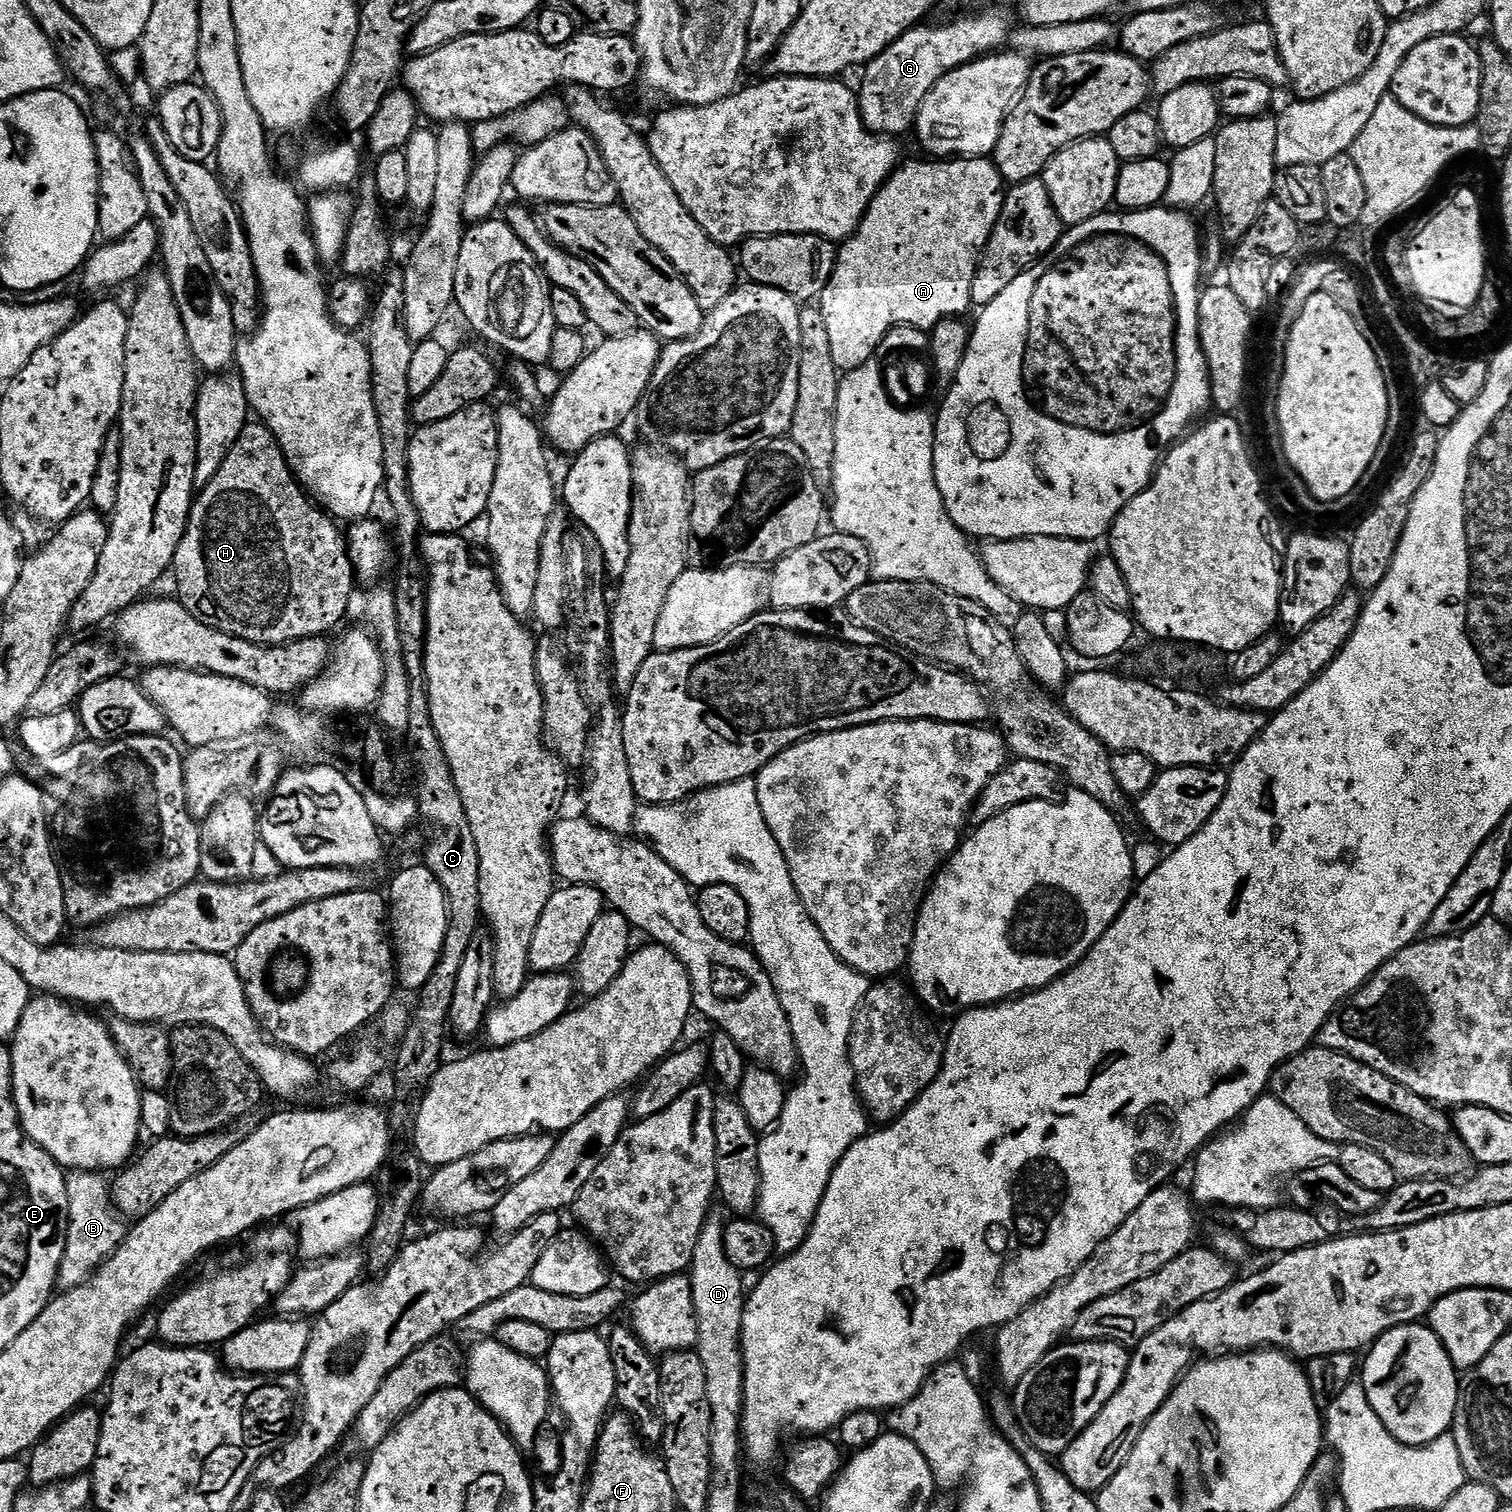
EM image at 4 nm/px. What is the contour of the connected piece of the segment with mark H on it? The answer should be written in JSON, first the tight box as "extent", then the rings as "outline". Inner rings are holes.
{"extent":[170,422,354,644],"outline":[[[249,422],[242,434],[238,434],[238,442],[234,442],[230,454],[226,454],[226,462],[218,466],[218,474],[214,474],[214,478],[210,478],[210,482],[199,489],[198,495],[192,501],[192,513],[188,515],[188,525],[170,569],[171,575],[176,575],[175,595],[180,605],[190,610],[190,614],[198,618],[198,622],[255,644],[292,644],[295,640],[305,640],[307,636],[323,637],[328,634],[324,632],[330,631],[340,619],[343,621],[347,617],[350,594],[354,590],[352,559],[348,557],[345,537],[336,527],[337,521],[313,503],[300,481],[296,479],[292,467],[288,465],[288,460],[280,449],[280,443],[274,438],[268,425],[263,422]]]}

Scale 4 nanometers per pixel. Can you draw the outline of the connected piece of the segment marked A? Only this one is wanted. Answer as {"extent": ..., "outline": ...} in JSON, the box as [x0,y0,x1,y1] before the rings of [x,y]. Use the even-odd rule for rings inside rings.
{"extent":[818,158,1006,373],"outline":[[[988,158],[924,159],[928,160],[905,159],[889,176],[888,181],[881,186],[876,197],[870,202],[862,222],[856,227],[856,232],[839,245],[834,274],[824,293],[818,297],[818,306],[822,310],[822,318],[826,318],[826,330],[830,334],[830,350],[834,354],[834,362],[836,367],[845,373],[853,372],[858,366],[862,366],[868,360],[873,359],[880,351],[882,338],[886,338],[888,331],[896,325],[905,324],[906,326],[931,330],[944,320],[963,317],[965,315],[963,312],[967,308],[973,307],[974,274],[976,267],[980,265],[980,255],[984,252],[990,234],[998,222],[998,214],[1002,214],[1006,181],[1000,177],[1000,171],[996,168],[995,163]]]}

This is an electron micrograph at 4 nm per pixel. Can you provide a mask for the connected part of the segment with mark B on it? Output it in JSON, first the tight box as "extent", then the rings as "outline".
{"extent":[58,1171,126,1289],"outline":[[[73,1171],[68,1176],[66,1194],[68,1195],[68,1233],[66,1234],[66,1250],[62,1254],[58,1284],[61,1289],[76,1288],[84,1284],[107,1260],[118,1250],[126,1235],[126,1220],[112,1205],[112,1194],[109,1181],[103,1180],[100,1172]]]}

